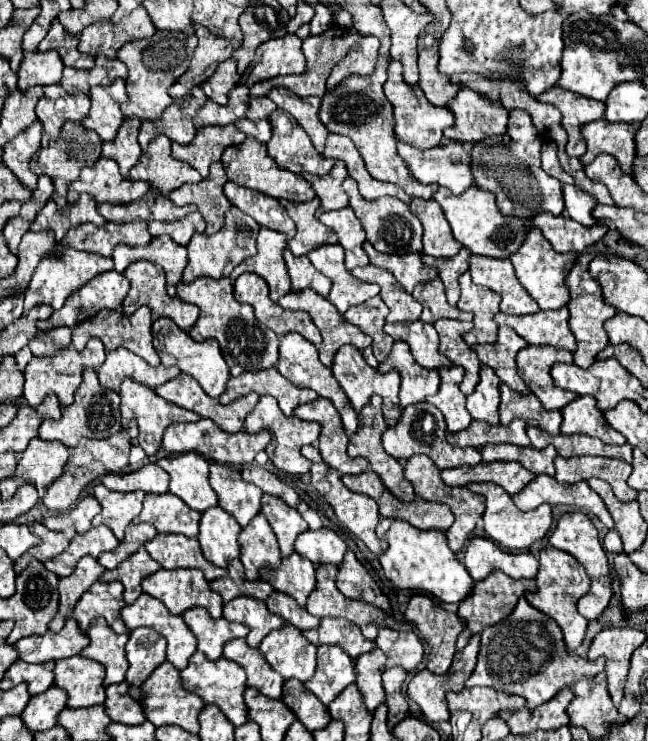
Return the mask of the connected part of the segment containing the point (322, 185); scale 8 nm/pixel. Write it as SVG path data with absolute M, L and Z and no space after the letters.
M336 162L332 172L328 172L326 176L310 176L310 174L302 174L310 184L312 188L316 190L318 198L322 200L320 208L318 208L318 216L322 212L328 212L328 210L340 210L344 206L348 206L348 194L342 190L342 182L346 180L348 172L346 172L346 164L344 162Z

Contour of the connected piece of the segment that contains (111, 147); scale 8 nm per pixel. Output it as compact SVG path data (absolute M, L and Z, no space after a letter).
M136 116L126 118L124 124L120 126L116 138L102 144L102 156L116 160L122 176L128 176L130 168L138 162L138 158L142 154L142 148L138 144L140 124L142 124L142 120Z

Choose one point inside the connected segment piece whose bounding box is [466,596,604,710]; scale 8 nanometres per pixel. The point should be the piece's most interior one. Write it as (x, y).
(524, 654)

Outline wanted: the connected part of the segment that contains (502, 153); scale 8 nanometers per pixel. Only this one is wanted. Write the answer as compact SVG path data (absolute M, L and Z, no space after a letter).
M512 110L506 136L492 136L472 144L472 172L476 186L496 194L498 208L504 216L518 216L530 220L538 212L562 214L564 194L562 184L548 176L540 166L540 136L530 116L522 110Z

